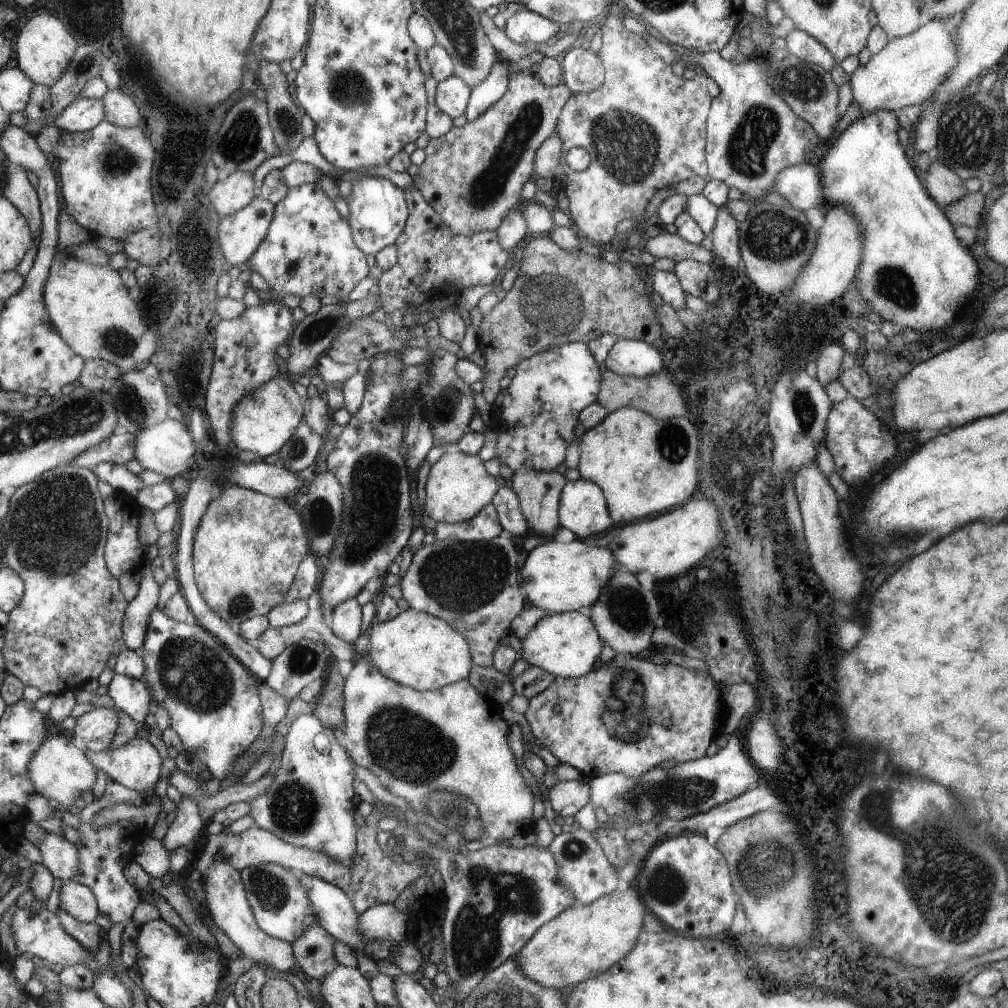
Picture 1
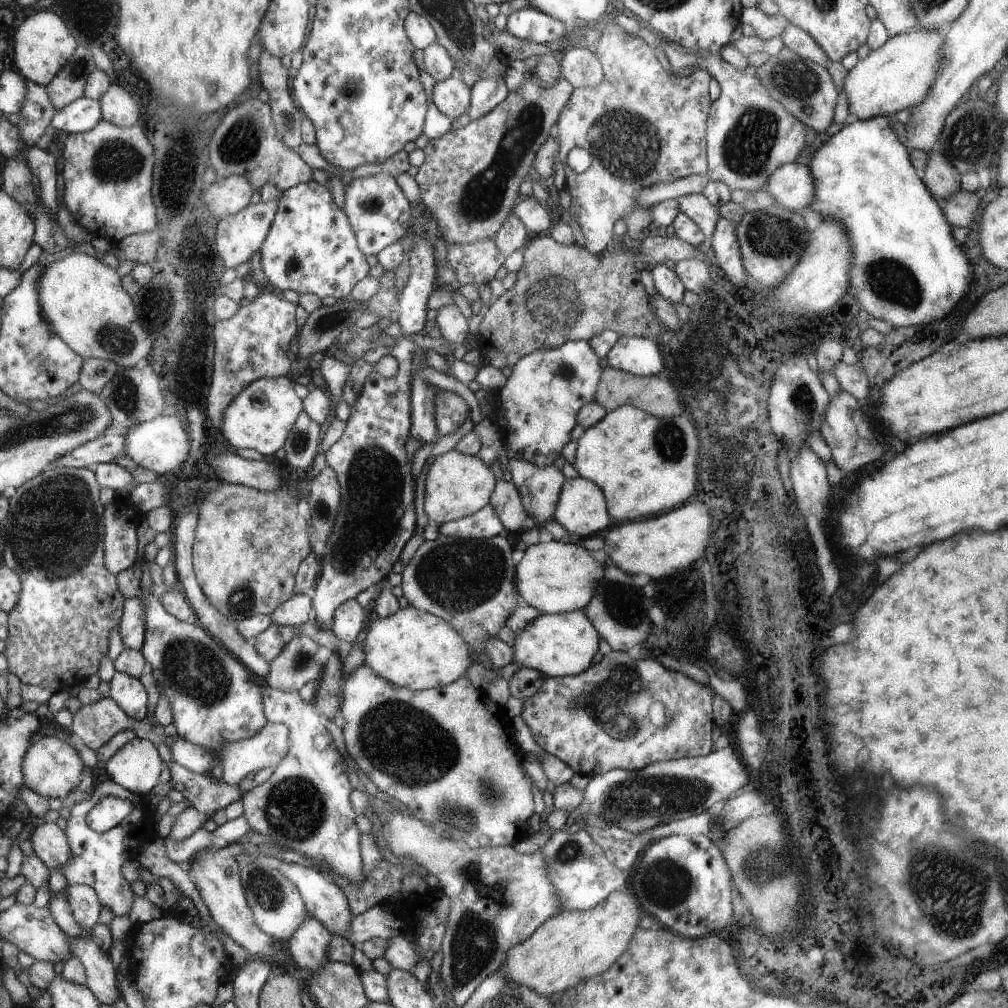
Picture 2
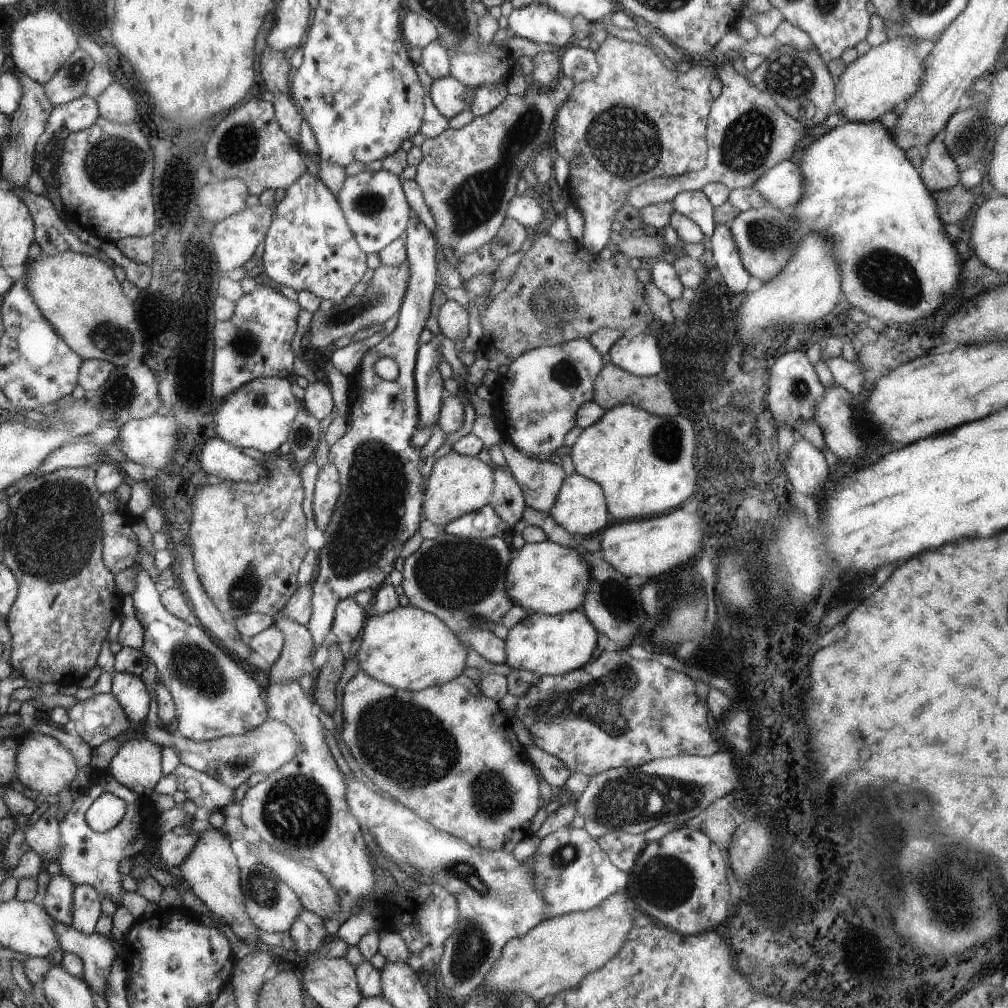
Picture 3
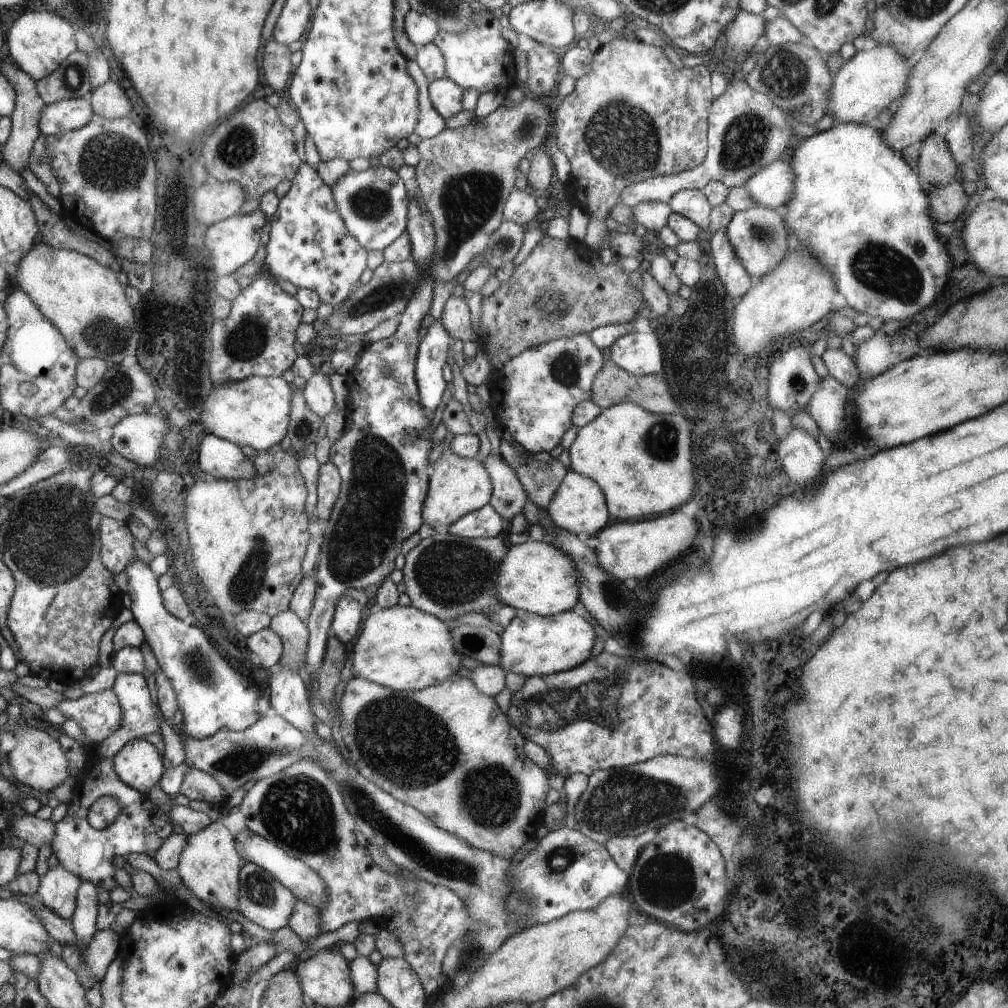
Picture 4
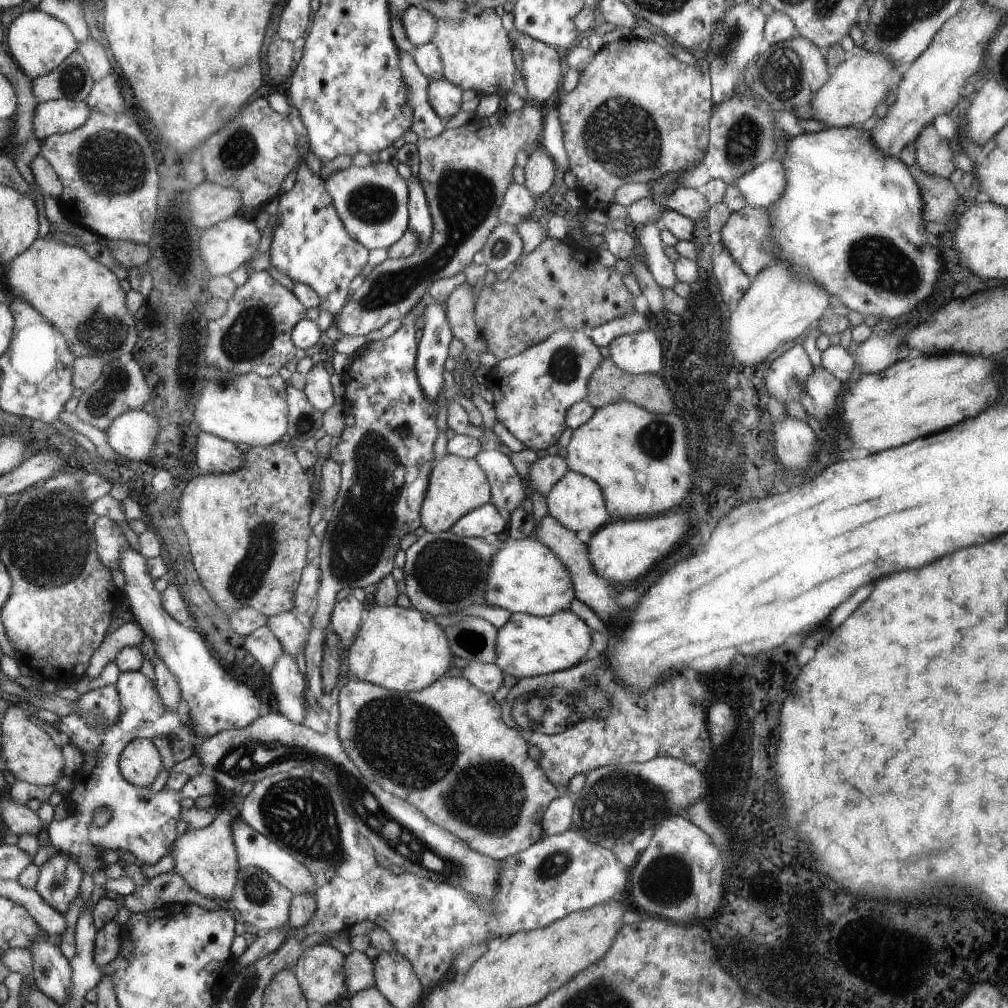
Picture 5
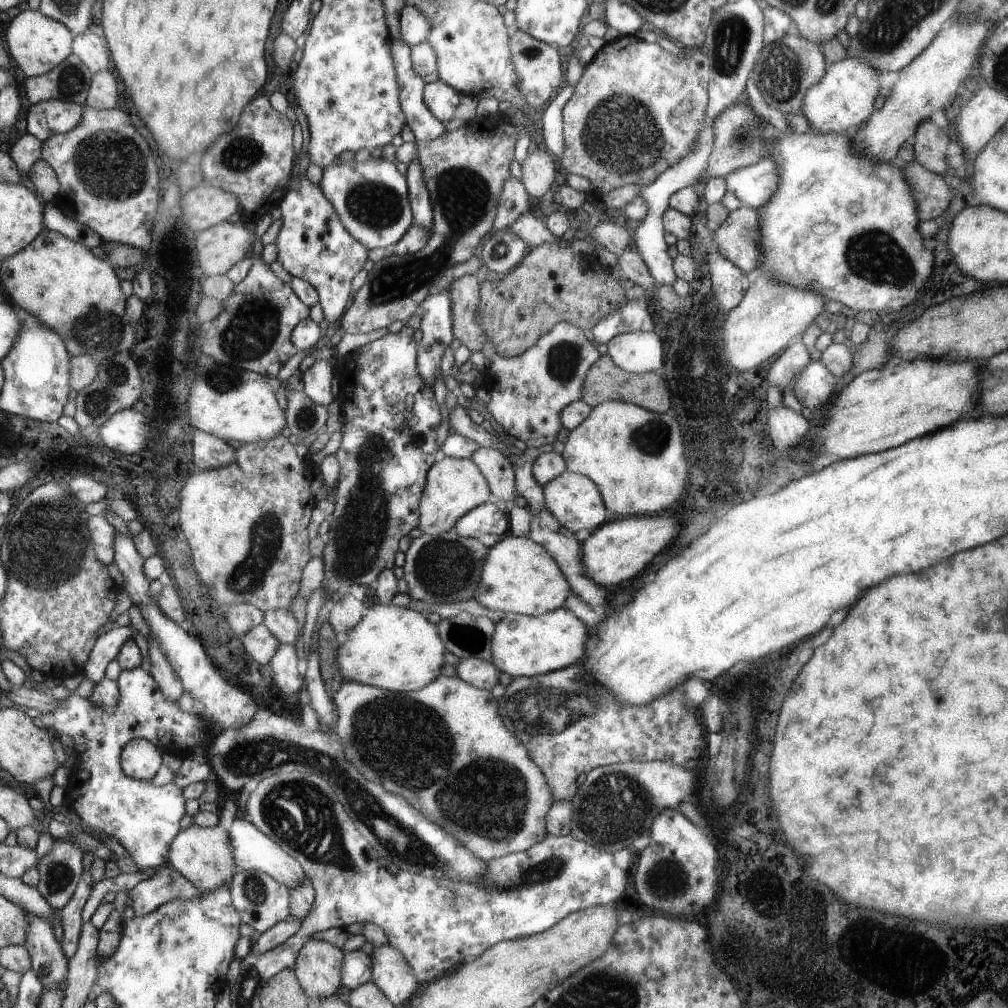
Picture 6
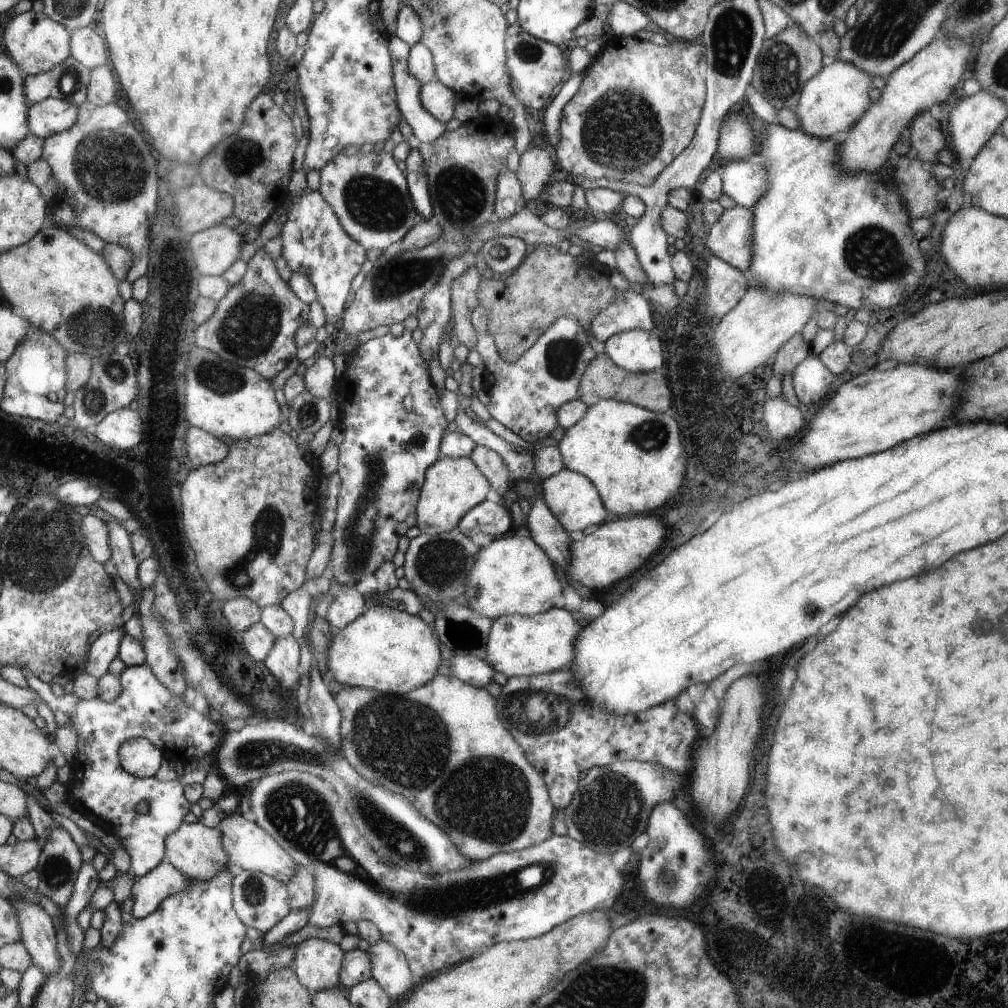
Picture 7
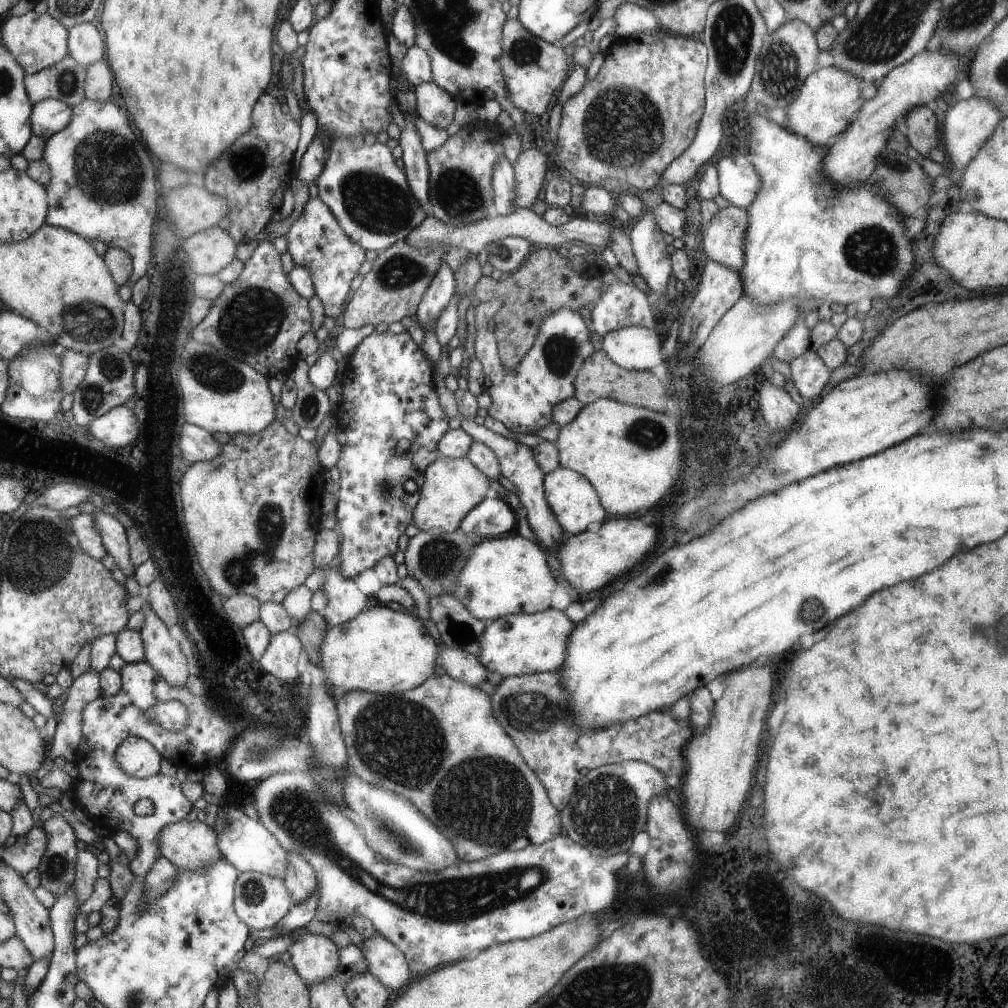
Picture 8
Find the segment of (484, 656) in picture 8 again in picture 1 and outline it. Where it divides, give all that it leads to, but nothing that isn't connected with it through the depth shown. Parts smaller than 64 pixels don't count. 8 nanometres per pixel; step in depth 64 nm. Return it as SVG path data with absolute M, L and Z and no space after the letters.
M582 611L551 613L541 618L521 640L521 656L529 666L538 666L554 677L582 677L591 671L601 652L601 640L593 620Z

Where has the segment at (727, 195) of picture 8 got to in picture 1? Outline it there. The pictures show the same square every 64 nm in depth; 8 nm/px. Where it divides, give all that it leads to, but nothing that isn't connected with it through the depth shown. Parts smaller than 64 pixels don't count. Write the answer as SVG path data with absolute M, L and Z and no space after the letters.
M811 161L787 167L774 182L773 192L780 194L789 206L800 211L823 205L820 170Z

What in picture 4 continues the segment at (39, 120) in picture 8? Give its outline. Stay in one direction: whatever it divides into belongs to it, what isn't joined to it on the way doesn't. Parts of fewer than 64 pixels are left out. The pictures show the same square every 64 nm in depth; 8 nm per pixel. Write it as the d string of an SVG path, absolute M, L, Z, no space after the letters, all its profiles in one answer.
M90 96L51 103L43 111L40 129L48 137L63 135L87 126L95 113Z

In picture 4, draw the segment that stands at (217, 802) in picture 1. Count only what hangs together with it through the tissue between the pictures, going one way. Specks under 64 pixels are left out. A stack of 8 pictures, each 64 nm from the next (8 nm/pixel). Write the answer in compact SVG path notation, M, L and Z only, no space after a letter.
M188 767L182 776L178 792L189 801L205 801L211 806L227 796L225 789L206 772Z

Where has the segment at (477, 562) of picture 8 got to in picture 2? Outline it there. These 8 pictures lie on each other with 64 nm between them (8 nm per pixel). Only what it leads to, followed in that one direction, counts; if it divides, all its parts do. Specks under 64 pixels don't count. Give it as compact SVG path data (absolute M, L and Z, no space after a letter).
M549 541L528 546L519 555L514 572L514 585L519 591L519 596L524 605L537 608L539 613L566 613L578 611L591 600L597 590L598 582L602 580L606 569L607 558L601 552L591 552L577 543L561 543L561 541Z

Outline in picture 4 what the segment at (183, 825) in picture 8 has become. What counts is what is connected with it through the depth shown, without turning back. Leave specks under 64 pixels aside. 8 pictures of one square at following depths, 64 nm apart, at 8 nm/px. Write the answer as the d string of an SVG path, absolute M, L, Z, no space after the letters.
M221 818L217 822L209 823L203 830L195 834L188 835L187 842L178 856L178 865L176 866L179 878L183 885L203 903L215 908L226 908L227 910L238 912L238 873L239 858L237 852L233 849L234 840L231 834L221 825Z

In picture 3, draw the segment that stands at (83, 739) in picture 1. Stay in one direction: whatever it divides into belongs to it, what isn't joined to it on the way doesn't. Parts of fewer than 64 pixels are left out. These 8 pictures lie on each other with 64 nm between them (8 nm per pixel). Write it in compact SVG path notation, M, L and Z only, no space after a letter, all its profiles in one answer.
M111 693L95 694L92 698L78 702L67 710L70 724L74 725L77 734L83 737L91 748L97 748L103 742L107 742L107 740L111 740L111 738L122 733L136 730L147 740L155 739L159 746L170 746L177 754L181 764L206 775L210 774L232 790L255 772L262 772L268 776L296 753L296 740L292 730L287 724L275 719L267 718L259 726L242 735L225 735L208 741L195 742L177 732L168 733L165 728L156 724L142 725L131 722L123 705Z

